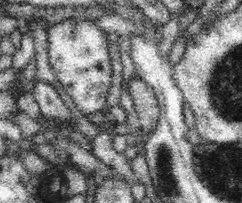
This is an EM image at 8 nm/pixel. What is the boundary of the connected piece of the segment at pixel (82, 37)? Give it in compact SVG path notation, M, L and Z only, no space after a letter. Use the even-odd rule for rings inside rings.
M82 17L64 20L48 28L48 60L60 86L85 115L107 107L106 98L112 82L112 60L108 55L108 39L93 20Z

